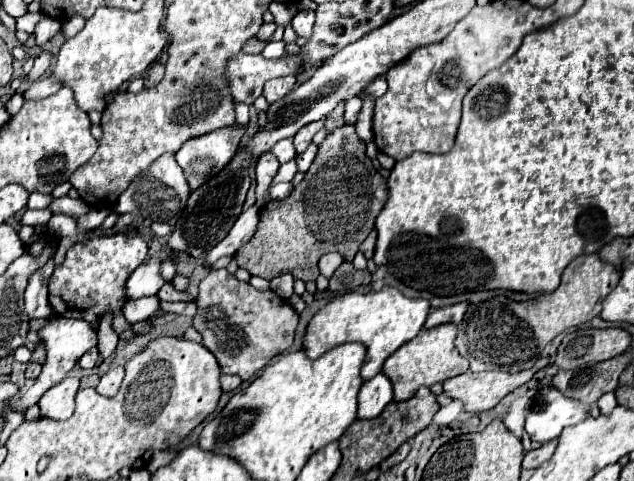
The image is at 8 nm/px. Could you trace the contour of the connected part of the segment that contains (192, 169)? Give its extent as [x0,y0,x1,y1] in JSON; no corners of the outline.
[175,124,245,190]

